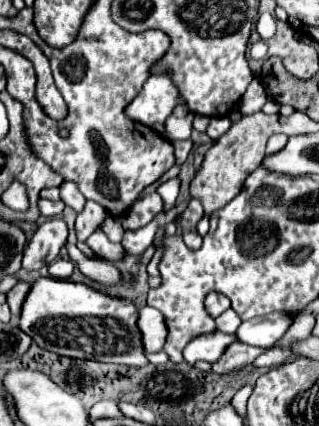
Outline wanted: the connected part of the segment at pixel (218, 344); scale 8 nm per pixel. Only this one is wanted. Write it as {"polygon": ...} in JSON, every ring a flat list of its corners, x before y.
{"polygon":[[216,332,216,334,206,334,206,336,198,336,194,338,186,348,184,348,184,360,194,366,198,360,206,360,206,362,216,362,222,352,226,350,226,346,230,342,234,342,236,338,224,332]]}

